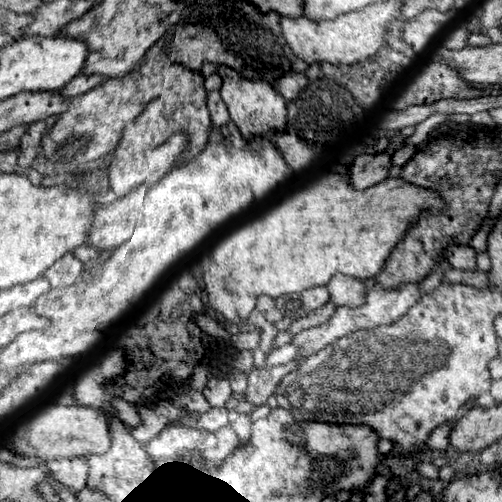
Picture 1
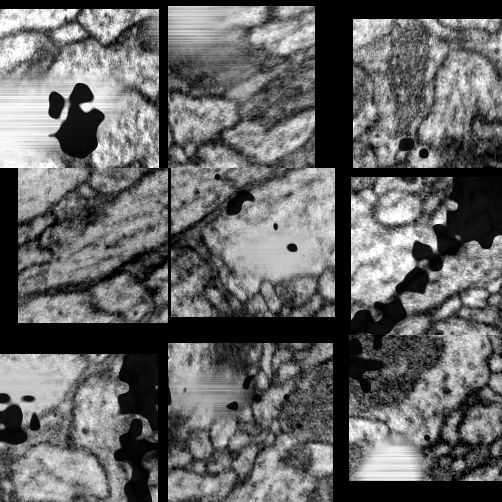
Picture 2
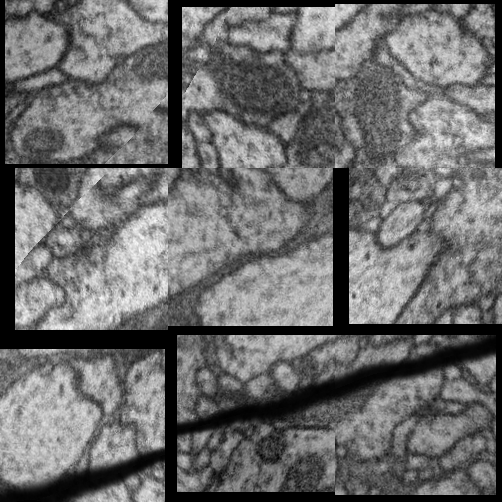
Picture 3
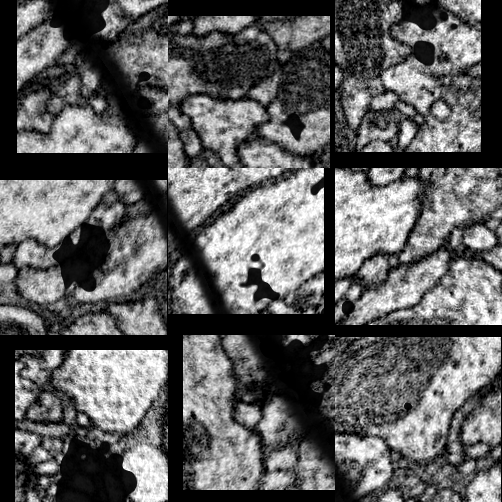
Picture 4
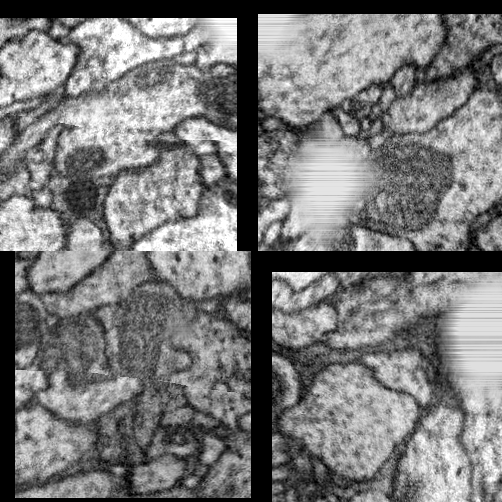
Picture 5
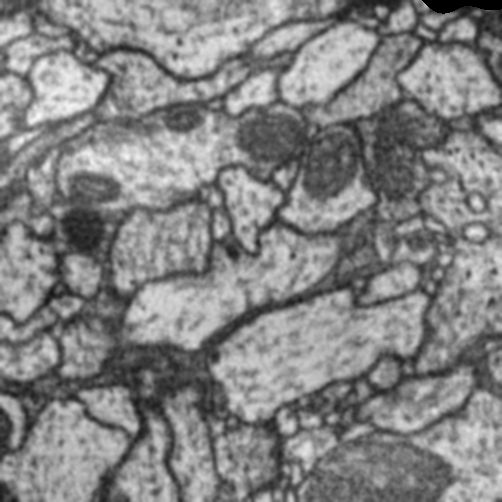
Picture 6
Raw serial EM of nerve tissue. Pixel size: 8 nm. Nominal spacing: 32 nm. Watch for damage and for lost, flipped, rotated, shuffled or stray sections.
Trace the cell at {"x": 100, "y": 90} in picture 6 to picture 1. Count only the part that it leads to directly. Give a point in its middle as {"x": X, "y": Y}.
{"x": 35, "y": 64}

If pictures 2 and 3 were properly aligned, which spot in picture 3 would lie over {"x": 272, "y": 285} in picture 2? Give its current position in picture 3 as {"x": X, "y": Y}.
{"x": 288, "y": 361}

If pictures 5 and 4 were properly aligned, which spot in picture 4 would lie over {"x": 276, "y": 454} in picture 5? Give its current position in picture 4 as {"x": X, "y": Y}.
{"x": 49, "y": 412}

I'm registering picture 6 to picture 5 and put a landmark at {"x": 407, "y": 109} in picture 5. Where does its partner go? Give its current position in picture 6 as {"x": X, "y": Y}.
{"x": 388, "y": 409}

